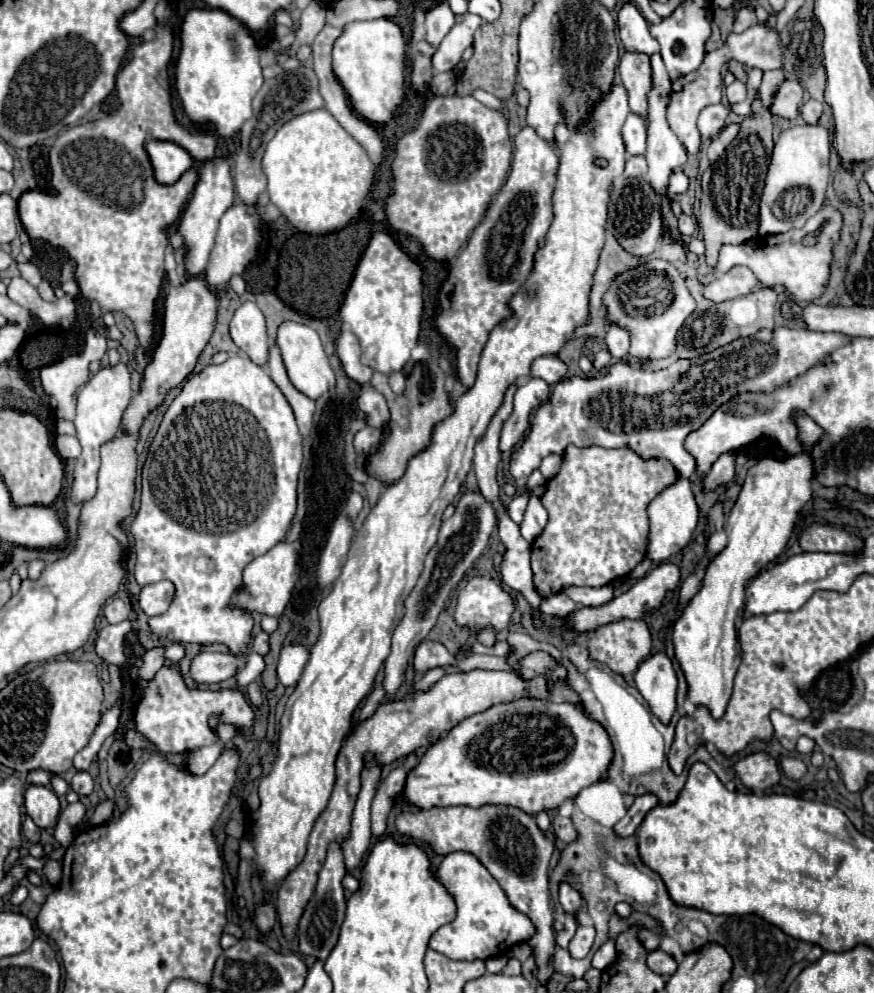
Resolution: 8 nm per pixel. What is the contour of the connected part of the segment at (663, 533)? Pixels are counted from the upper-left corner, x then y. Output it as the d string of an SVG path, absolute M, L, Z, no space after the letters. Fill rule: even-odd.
M678 478L672 486L668 486L664 492L660 492L648 506L648 518L650 518L650 536L648 536L648 554L646 556L654 562L662 562L662 560L670 558L672 554L680 552L692 538L692 532L698 522L698 508L696 508L690 480Z

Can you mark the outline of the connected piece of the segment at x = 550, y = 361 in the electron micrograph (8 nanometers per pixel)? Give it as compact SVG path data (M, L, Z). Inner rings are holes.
M556 354L536 358L532 364L532 376L538 376L538 378L546 380L548 384L560 382L566 376L566 372L568 372L566 362L562 362Z

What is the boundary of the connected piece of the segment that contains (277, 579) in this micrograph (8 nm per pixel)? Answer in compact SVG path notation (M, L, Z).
M300 541L294 543L280 542L274 548L270 548L264 556L254 558L246 568L244 568L244 582L240 590L232 596L230 606L248 610L248 612L258 612L266 616L280 616L284 606L290 600L294 582L298 580L298 558L302 546Z

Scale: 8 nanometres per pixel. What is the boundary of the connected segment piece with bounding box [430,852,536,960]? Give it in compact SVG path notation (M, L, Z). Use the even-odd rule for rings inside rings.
M452 852L444 856L442 864L436 870L436 876L456 900L456 918L454 922L438 928L430 938L430 948L452 958L452 960L488 960L492 956L508 954L512 946L526 942L536 934L532 920L526 914L520 914L510 902L500 884L484 870L484 864L468 852Z

